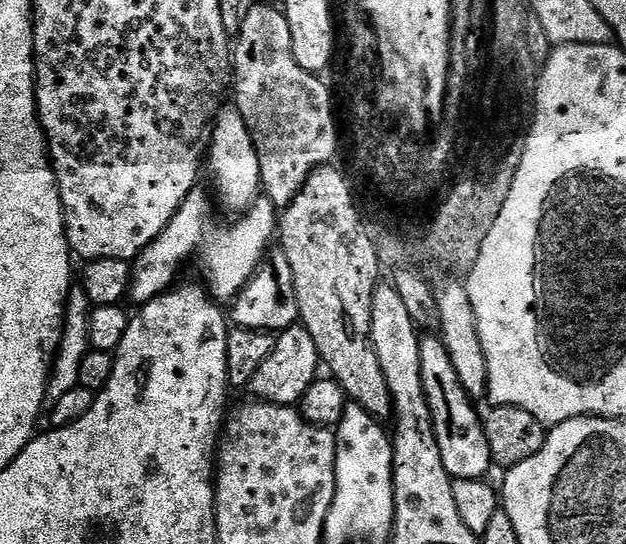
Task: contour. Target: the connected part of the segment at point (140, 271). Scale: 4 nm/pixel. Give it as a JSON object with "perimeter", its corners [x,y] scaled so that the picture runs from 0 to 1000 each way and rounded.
{"perimeter":[[[308,346],[278,401],[252,430],[252,438],[240,452],[228,456],[211,485],[211,528],[208,551],[217,563],[228,563],[249,544],[259,544],[283,520],[281,498],[288,485],[299,482],[305,471],[315,471],[326,491],[324,513],[329,528],[347,553],[375,553],[383,535],[396,522],[396,513],[407,504],[409,494],[422,483],[430,469],[428,447],[436,447],[444,426],[444,386],[425,364],[411,364],[388,392],[379,412],[356,419],[339,399],[339,375],[323,349]]]}

